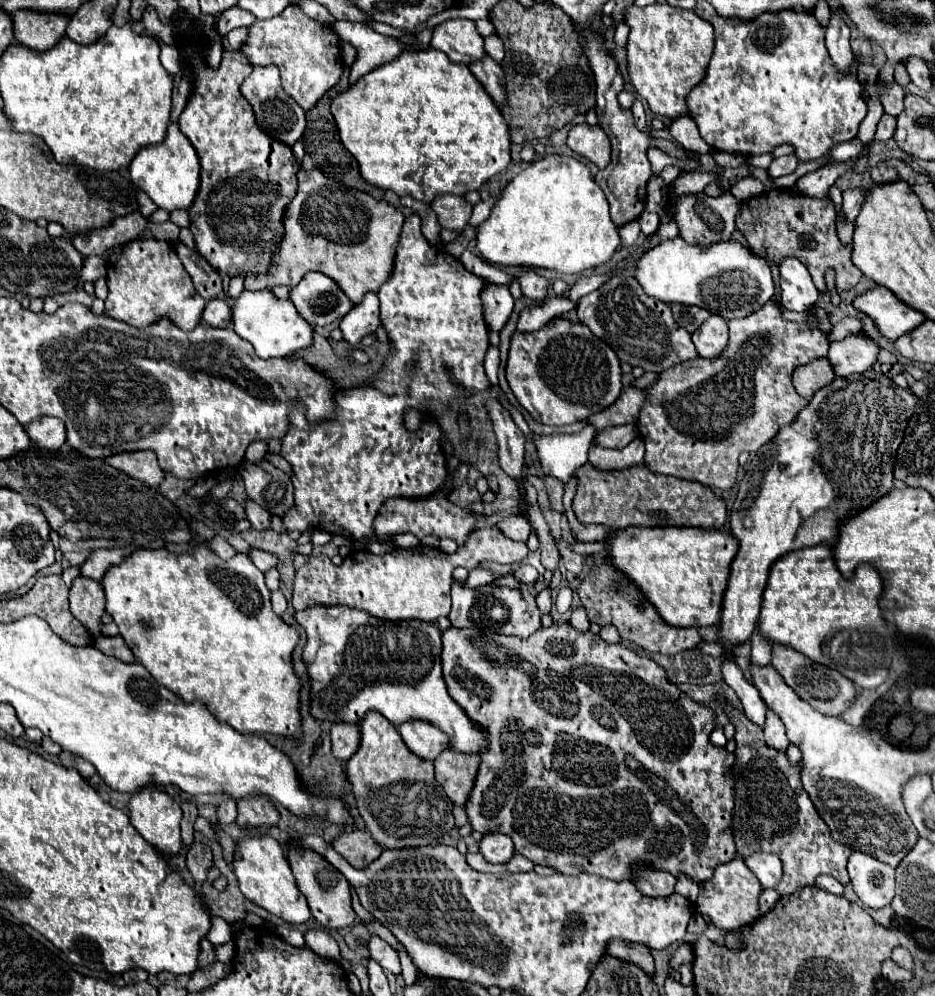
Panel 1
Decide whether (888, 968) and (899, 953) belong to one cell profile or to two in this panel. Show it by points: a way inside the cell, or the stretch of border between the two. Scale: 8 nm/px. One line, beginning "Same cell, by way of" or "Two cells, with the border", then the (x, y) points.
Two cells, with the border (891, 958), (892, 961), (894, 961), (896, 965), (902, 967), (903, 970), (916, 972)

